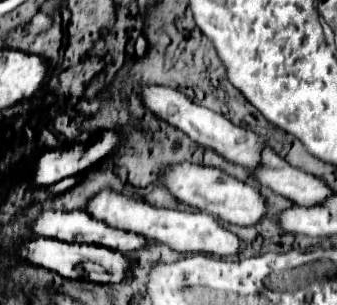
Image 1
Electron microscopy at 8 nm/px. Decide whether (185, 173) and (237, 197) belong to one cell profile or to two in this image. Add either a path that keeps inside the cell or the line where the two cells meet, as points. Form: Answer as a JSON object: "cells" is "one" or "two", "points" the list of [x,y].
{"cells":"one","points":[[222,190]]}

